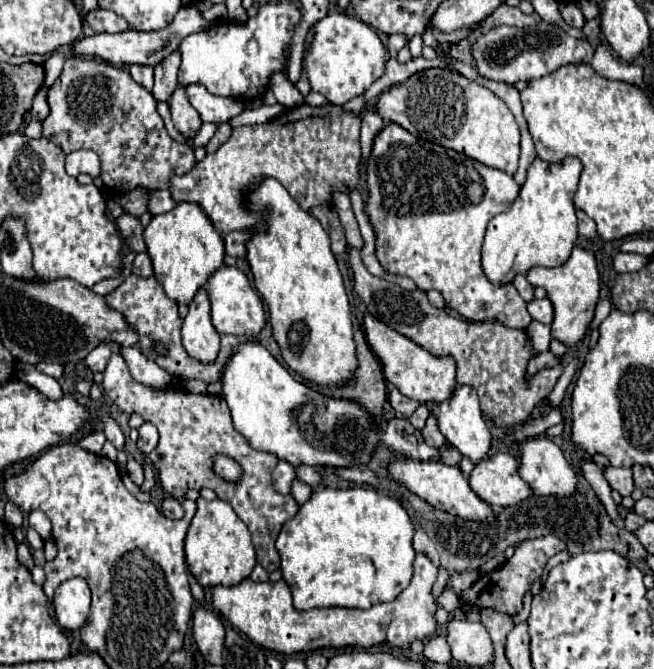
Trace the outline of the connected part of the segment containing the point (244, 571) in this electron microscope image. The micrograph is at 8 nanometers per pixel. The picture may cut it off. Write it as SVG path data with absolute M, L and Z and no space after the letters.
M197 498L197 512L185 538L185 562L201 586L235 586L241 580L249 578L251 570L257 564L251 534L227 502L219 498L211 502Z

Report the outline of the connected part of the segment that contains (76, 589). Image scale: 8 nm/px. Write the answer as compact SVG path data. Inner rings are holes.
M71 578L59 584L53 596L55 616L61 628L79 630L89 616L91 592L83 578Z

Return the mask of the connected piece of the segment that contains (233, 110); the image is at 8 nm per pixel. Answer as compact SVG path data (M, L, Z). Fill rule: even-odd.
M201 84L185 86L191 106L201 114L203 122L227 122L243 112L243 102L237 98L221 98L209 94Z

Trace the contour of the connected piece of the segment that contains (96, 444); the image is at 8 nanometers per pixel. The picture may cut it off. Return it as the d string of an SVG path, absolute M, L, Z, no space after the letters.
M95 430L95 432L87 434L85 438L81 438L77 444L79 444L83 450L89 450L89 452L93 452L93 454L99 454L101 448L103 448L103 444L105 444L105 434L101 434L99 430Z

